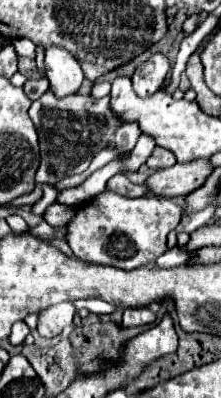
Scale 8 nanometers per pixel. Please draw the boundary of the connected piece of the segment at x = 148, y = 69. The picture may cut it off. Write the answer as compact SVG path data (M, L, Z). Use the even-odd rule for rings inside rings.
M161 52L153 54L145 64L141 64L131 78L133 80L133 90L137 92L137 96L147 98L147 96L155 94L159 90L161 82L165 80L167 70L169 70L169 60Z

